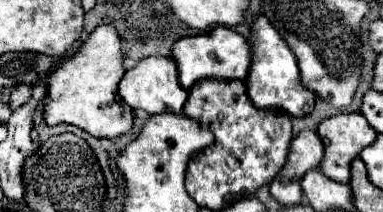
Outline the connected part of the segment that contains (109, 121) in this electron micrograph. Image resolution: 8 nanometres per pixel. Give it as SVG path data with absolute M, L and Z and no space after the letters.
M101 25L93 33L89 33L89 37L75 51L75 55L65 57L61 63L53 65L45 77L45 87L47 87L47 97L49 97L49 101L43 107L45 123L47 125L69 123L69 125L81 127L83 131L91 133L93 137L105 137L105 139L113 139L113 137L127 133L133 125L133 109L129 105L125 105L117 95L119 81L125 75L123 57L125 57L125 53L121 47L121 37L113 25Z

